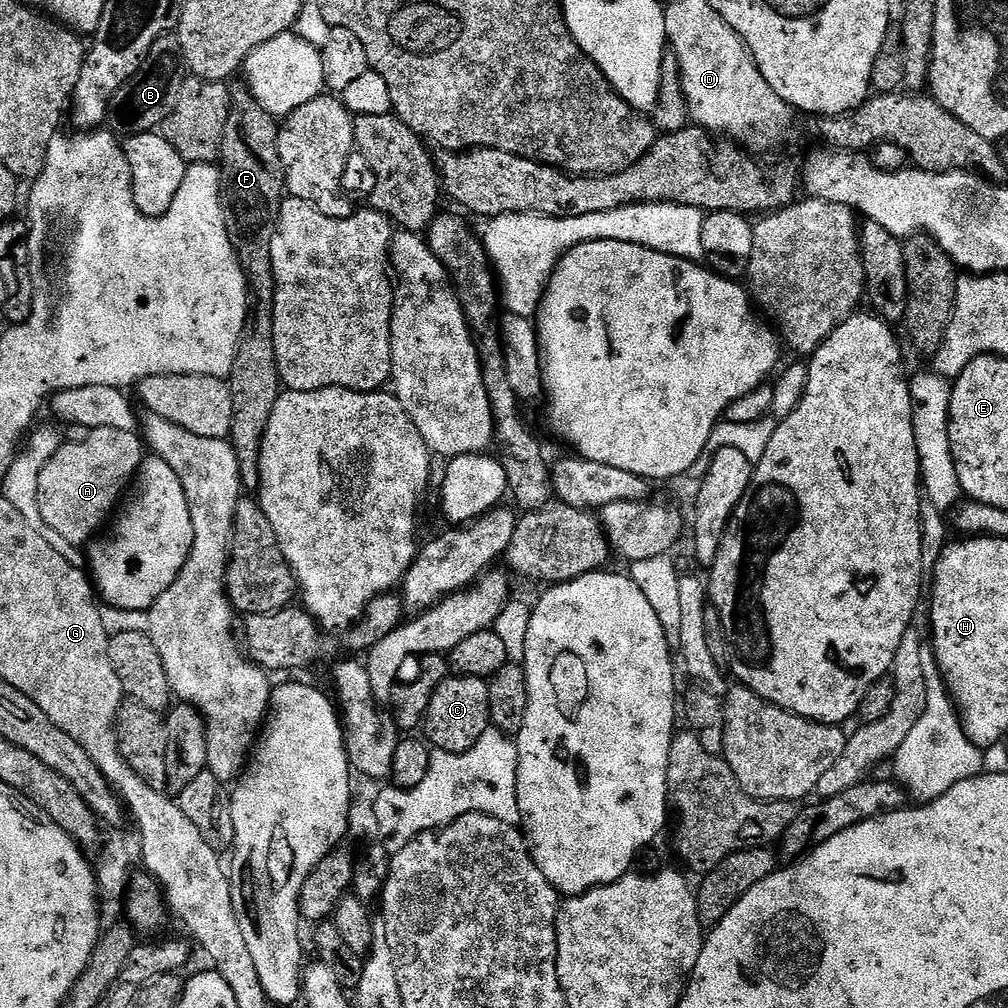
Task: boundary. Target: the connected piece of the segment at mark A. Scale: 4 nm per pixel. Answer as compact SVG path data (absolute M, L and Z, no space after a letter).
M94 428L86 442L61 443L58 454L46 462L42 478L38 478L38 510L42 510L46 526L51 526L66 542L87 545L105 527L136 477L146 455L146 444L129 428Z

